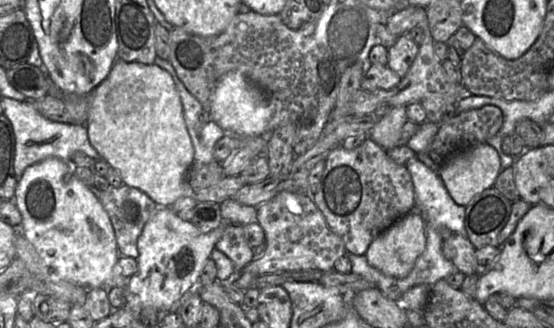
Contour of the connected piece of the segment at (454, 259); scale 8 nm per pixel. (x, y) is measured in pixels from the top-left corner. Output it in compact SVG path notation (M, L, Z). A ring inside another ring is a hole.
M447 234L443 240L442 251L444 256L454 264L456 270L461 271L464 275L478 273L476 247L467 236Z

